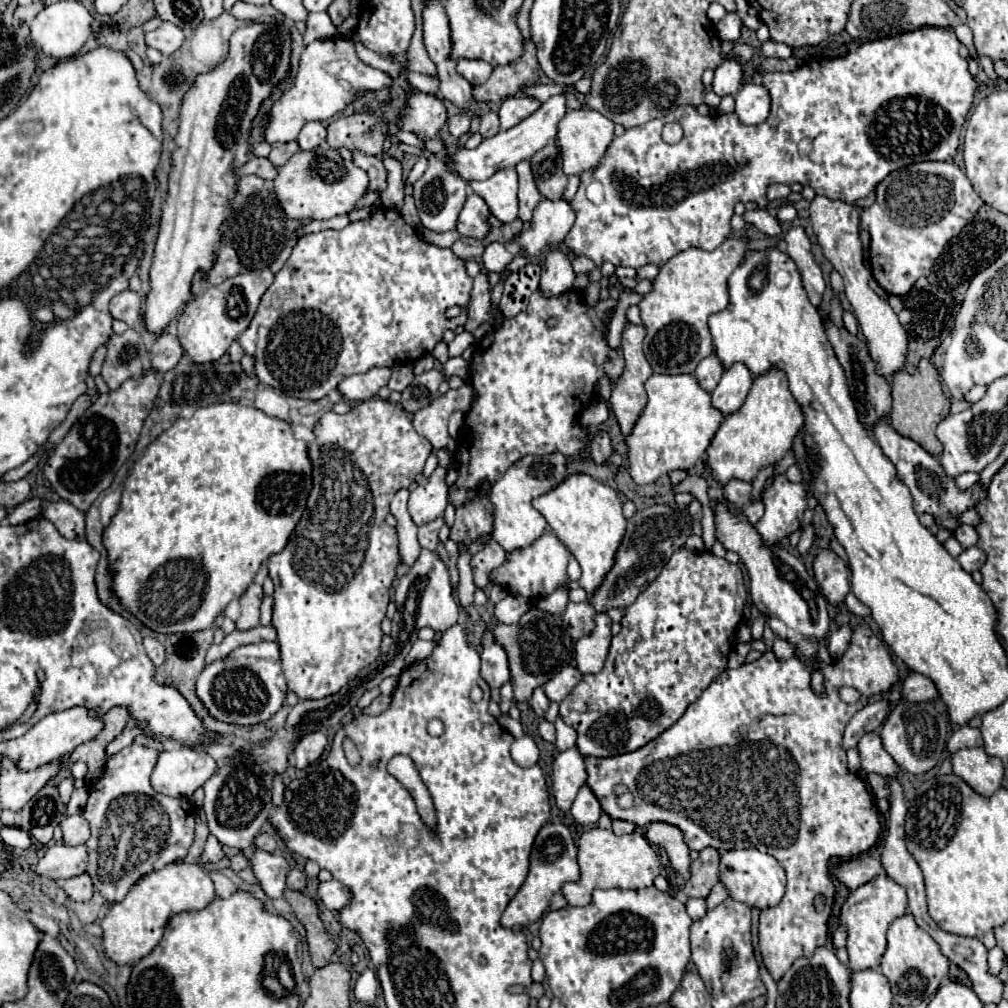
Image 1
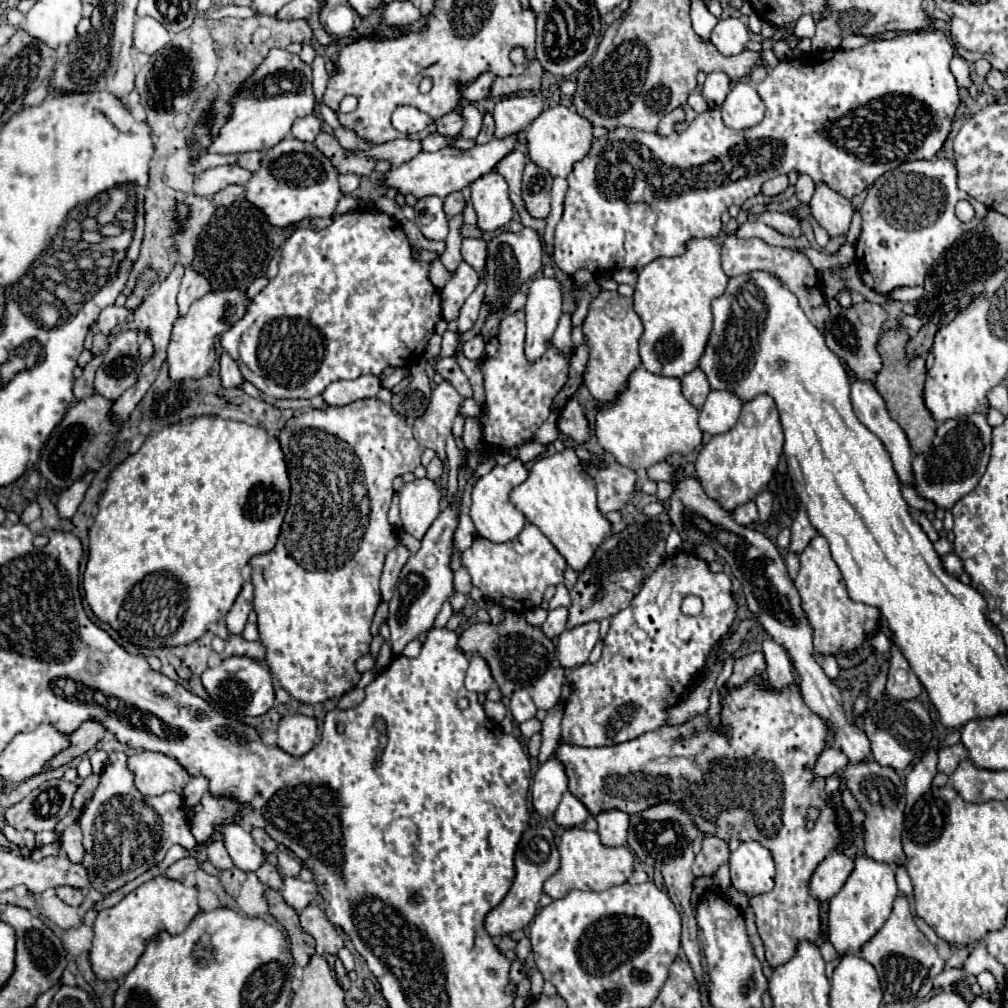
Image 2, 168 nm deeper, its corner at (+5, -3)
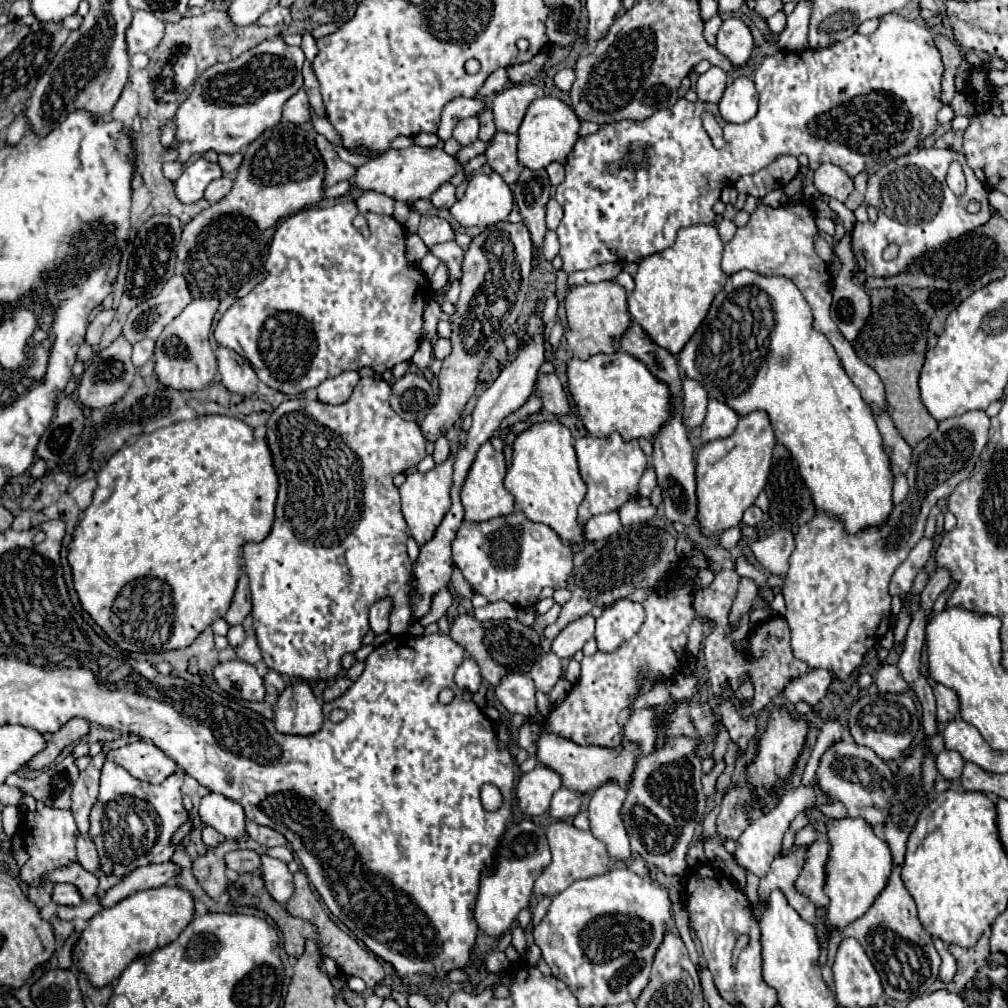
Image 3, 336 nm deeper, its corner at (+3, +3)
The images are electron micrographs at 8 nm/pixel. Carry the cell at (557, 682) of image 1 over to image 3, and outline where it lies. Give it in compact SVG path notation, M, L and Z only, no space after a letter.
M550 650L546 652L538 662L534 662L534 666L530 668L530 676L536 684L536 690L542 692L550 692L552 686L558 682L558 678L562 676L562 664L560 658Z

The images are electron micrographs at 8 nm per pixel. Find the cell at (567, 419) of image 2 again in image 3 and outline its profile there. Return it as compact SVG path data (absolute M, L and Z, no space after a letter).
M538 374L534 384L534 394L542 400L542 406L552 414L566 414L568 412L568 398L566 392L556 378L556 374Z

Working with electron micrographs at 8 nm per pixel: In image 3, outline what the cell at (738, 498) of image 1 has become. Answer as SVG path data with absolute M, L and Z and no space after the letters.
M750 506L746 512L744 512L744 524L746 526L756 526L758 522L762 520L762 510L758 506Z

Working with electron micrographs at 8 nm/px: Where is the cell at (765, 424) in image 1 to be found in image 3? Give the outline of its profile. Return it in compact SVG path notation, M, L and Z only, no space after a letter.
M764 412L742 416L734 434L708 442L696 456L696 498L698 498L698 530L704 536L722 534L742 522L746 508L754 504L766 486L772 464L772 448L776 444L770 420Z

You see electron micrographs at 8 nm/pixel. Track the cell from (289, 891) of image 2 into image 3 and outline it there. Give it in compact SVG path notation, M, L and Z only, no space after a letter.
M262 854L260 856L260 874L266 884L268 894L276 902L282 904L284 900L288 900L288 896L292 896L292 874L288 872L288 866L282 860Z

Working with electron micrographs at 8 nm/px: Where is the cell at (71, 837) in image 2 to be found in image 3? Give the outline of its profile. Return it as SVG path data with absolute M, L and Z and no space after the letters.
M80 834L78 836L78 842L76 842L76 850L78 850L78 862L88 870L88 872L98 872L100 870L100 858L98 858L98 852L96 852L96 846L92 842L92 838L86 834Z

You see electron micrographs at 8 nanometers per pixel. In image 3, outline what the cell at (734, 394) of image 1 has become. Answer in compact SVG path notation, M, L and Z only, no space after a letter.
M710 400L708 414L706 414L706 420L704 420L702 432L700 432L702 442L708 444L718 438L728 438L734 432L738 418L740 416L732 408L728 408L728 404L720 404L718 400Z

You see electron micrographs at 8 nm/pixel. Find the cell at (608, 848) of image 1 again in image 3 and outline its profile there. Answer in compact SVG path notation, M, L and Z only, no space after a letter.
M552 822L546 828L546 838L552 852L552 862L544 868L544 872L534 882L534 894L536 896L556 896L564 888L568 888L572 882L582 878L592 878L608 872L612 868L612 860L600 840L594 838L592 832L582 832L574 828L570 822Z

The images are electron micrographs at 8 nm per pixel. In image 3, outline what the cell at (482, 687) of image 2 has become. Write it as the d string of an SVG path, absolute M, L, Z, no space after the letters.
M466 658L456 674L454 674L454 682L458 684L458 688L468 690L468 692L476 692L482 684L482 676L480 676L480 668L476 668L476 662L472 658Z

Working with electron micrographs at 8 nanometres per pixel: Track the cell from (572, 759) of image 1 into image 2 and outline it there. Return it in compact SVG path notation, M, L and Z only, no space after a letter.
M550 758L532 778L532 804L540 816L552 816L568 790L568 776L558 758Z

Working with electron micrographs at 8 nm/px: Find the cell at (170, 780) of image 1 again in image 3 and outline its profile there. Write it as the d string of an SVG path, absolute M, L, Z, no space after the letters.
M138 740L122 748L110 750L106 754L106 760L124 766L138 780L148 780L152 784L160 784L160 780L178 770L176 764L150 740Z

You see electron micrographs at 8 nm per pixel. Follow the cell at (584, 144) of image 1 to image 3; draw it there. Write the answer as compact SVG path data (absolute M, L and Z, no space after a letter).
M552 96L534 100L528 106L528 112L516 132L518 134L518 162L528 170L546 168L550 162L564 164L568 152L572 150L572 144L578 140L578 128L580 128L578 116L562 100Z

